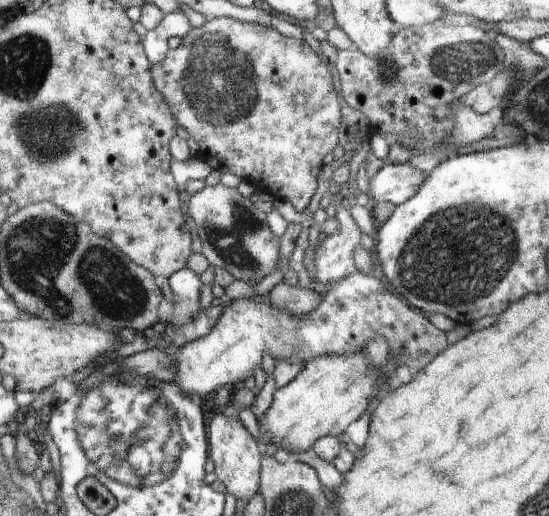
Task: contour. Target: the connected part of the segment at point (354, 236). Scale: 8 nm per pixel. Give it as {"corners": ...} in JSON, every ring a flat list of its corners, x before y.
{"corners":[[346,204,335,207,339,229,316,238,314,249,314,282,324,285,340,282,357,270,352,262,352,252,360,242,360,230,346,210]]}

